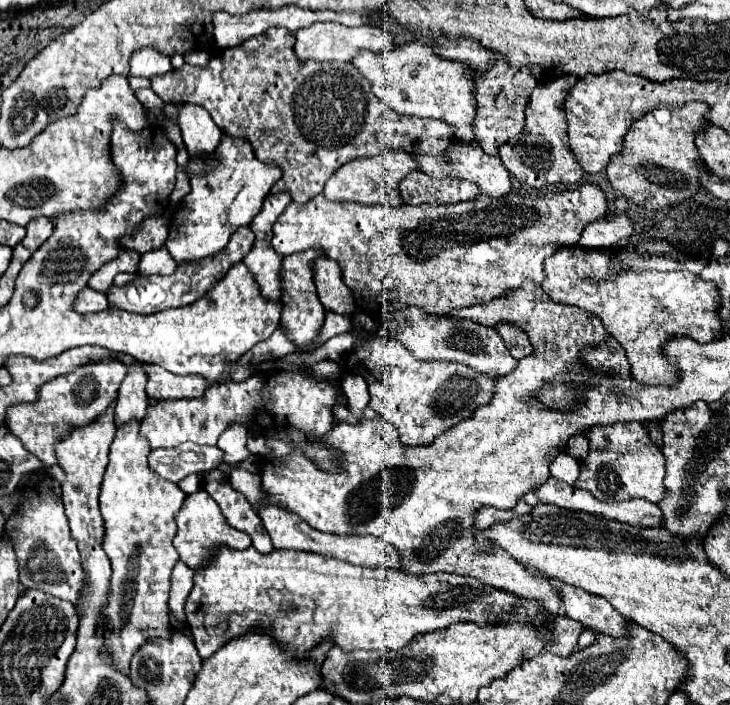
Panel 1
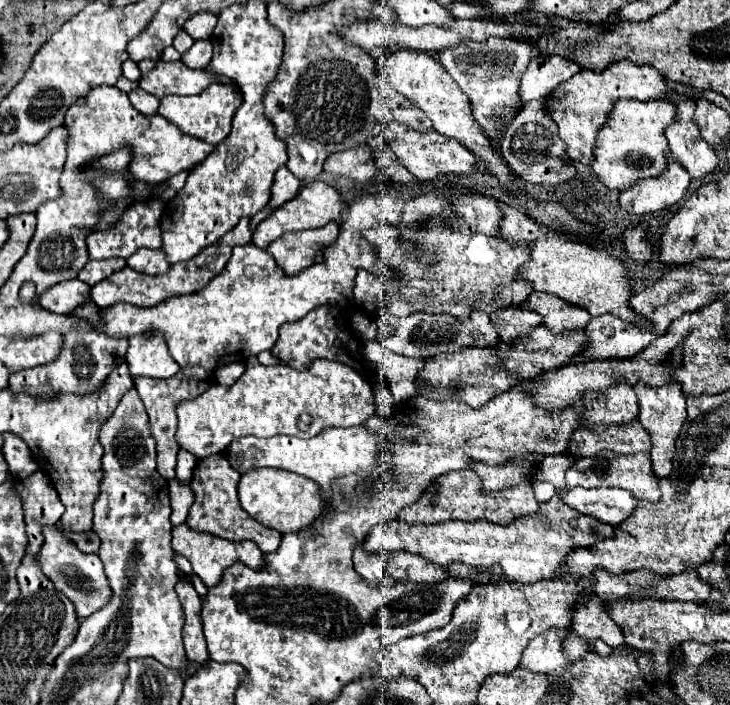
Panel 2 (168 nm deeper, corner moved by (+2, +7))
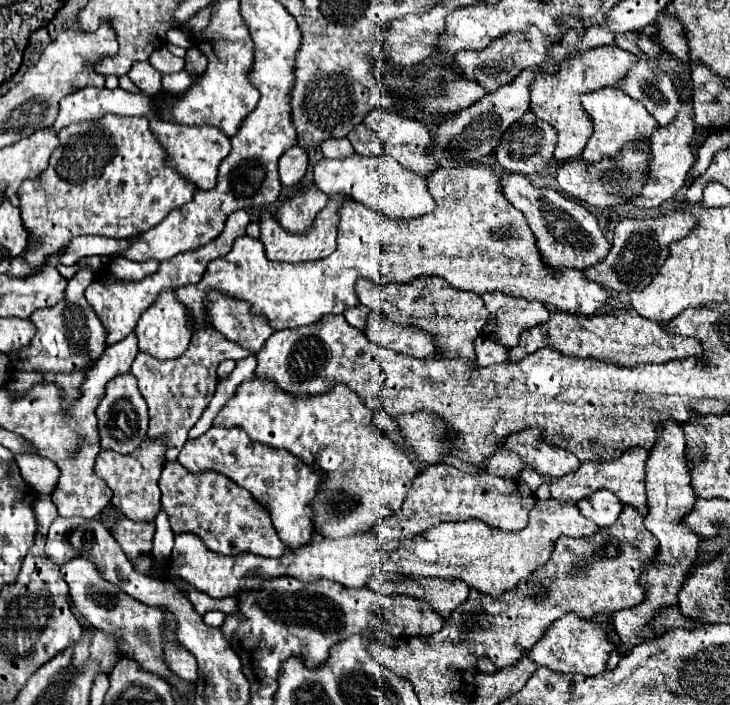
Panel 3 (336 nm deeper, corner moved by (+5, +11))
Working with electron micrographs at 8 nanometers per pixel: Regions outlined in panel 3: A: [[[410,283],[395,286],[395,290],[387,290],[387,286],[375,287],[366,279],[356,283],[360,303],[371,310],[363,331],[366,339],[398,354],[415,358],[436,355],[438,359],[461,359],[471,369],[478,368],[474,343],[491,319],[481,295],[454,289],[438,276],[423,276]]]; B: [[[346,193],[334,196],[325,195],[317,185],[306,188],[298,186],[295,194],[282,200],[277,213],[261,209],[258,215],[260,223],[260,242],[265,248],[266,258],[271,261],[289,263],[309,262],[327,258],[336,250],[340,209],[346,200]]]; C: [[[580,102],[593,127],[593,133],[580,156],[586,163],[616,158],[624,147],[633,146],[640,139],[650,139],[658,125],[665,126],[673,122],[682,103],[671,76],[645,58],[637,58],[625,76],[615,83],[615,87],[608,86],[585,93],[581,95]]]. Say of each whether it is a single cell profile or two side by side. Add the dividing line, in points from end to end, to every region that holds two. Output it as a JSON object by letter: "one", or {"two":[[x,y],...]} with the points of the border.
{"A":{"two":[[371,313],[384,315],[401,326],[411,325],[422,329],[432,339],[435,354]]},"B":{"two":[[329,197],[310,224],[299,232],[285,228],[278,221],[276,214]]},"C":{"two":[[615,87],[636,99],[653,116],[658,124]]}}

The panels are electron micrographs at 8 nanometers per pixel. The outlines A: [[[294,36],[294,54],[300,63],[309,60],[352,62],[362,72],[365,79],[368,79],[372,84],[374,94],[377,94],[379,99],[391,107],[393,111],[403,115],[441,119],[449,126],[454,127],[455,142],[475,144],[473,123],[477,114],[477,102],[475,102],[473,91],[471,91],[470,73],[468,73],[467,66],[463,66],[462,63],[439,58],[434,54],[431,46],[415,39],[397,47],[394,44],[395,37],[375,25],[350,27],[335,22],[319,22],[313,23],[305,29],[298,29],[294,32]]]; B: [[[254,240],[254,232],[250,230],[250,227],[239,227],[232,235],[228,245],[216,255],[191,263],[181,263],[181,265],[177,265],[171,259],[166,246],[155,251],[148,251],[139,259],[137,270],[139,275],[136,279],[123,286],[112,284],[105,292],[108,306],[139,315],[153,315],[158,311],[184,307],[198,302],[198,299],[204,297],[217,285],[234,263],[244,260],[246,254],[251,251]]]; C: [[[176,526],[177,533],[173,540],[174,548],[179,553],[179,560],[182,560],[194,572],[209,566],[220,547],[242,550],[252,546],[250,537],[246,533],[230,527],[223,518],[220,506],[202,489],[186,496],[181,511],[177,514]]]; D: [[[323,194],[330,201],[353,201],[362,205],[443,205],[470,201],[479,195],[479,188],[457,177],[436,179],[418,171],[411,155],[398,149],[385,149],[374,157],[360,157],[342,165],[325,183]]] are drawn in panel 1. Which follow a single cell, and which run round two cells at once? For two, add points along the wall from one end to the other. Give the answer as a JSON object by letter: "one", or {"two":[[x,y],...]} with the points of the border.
{"A":{"two":[[396,48],[389,52],[380,53],[362,50],[352,61]]},"B":{"two":[[177,265],[169,274],[139,275]]},"C":"one","D":{"two":[[416,170],[411,170],[396,185],[399,197],[403,203]]}}

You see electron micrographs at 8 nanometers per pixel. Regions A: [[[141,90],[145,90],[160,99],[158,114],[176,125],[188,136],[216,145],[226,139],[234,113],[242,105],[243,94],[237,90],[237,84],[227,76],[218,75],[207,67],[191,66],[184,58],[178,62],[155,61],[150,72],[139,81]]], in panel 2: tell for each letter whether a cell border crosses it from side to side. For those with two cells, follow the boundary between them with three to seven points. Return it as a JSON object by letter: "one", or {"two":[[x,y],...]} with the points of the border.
{"A":{"two":[[236,89],[216,80],[199,93],[191,95],[167,93],[160,99]]}}

